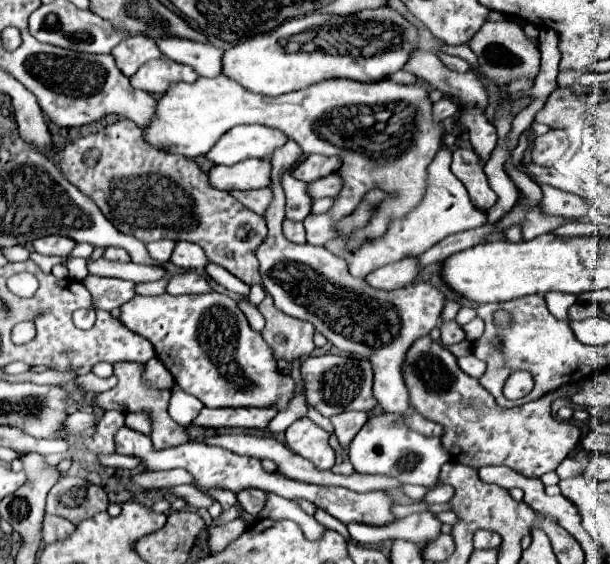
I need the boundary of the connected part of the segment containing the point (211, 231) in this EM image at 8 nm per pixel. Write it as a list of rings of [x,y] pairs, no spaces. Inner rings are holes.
[[[119,120],[117,124],[107,126],[97,134],[79,138],[77,142],[71,142],[63,150],[59,150],[59,160],[63,160],[61,170],[67,176],[67,180],[71,180],[81,192],[89,194],[89,198],[101,208],[101,212],[107,216],[107,220],[115,224],[119,232],[131,234],[137,240],[143,240],[145,244],[163,238],[169,240],[193,238],[193,242],[203,248],[209,262],[223,266],[249,286],[261,284],[261,276],[257,270],[259,262],[255,260],[255,248],[259,248],[259,244],[267,234],[265,220],[243,208],[229,192],[213,190],[207,184],[205,172],[201,172],[193,160],[151,148],[143,140],[143,130],[135,122]]]

